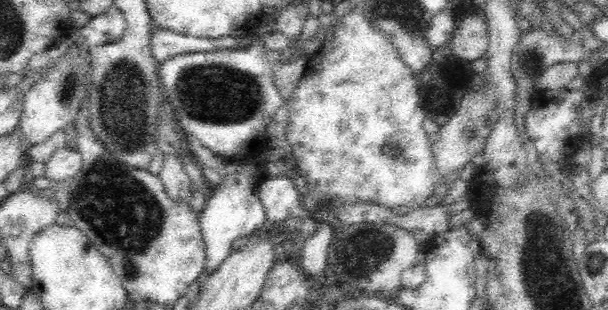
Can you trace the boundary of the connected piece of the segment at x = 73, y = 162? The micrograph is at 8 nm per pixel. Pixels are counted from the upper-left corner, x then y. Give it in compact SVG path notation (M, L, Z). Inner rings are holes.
M67 146L56 149L44 163L44 175L54 182L64 184L81 171L83 160L81 154Z

